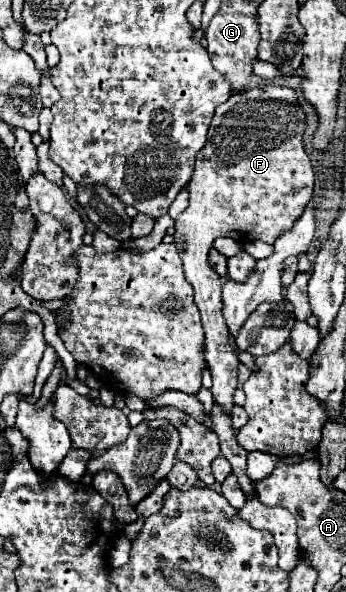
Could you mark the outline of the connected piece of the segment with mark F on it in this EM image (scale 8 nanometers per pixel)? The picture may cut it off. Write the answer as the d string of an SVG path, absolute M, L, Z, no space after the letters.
M266 84L260 88L232 94L228 102L216 108L216 114L208 130L208 142L202 148L202 152L198 152L196 156L196 168L188 184L190 204L176 218L174 224L176 228L174 244L184 262L186 280L194 286L194 300L202 314L202 324L206 332L206 362L210 366L210 374L214 380L212 386L214 402L222 406L222 410L228 414L232 412L234 406L232 394L238 384L240 362L228 342L228 328L222 316L222 300L220 300L222 278L216 272L212 272L212 268L208 266L208 252L212 248L212 242L220 236L230 236L240 244L248 244L254 240L264 240L266 244L274 244L282 236L282 232L292 230L294 222L302 216L306 204L310 202L314 190L314 170L302 144L304 128L306 128L304 112L298 106L298 98L292 88Z

